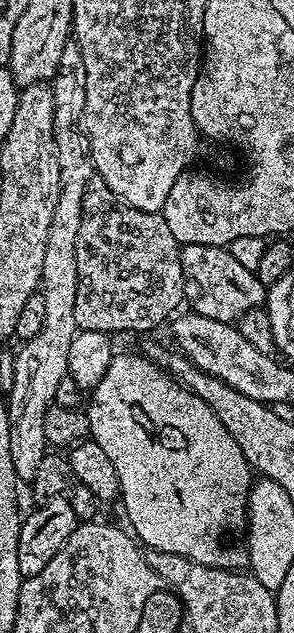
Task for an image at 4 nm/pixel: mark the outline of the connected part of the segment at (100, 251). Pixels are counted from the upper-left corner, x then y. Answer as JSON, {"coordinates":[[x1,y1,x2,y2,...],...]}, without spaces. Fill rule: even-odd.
{"coordinates":[[96,173,87,185,87,193,83,193,81,216,83,225,79,225,77,242,79,291,75,293,78,332,149,331,168,320,176,307,185,303,185,282,181,247,171,237,165,218,156,211,127,205]]}

